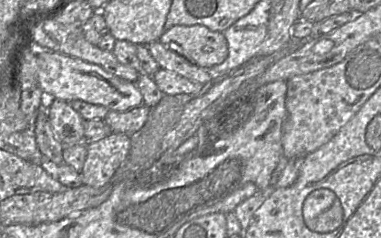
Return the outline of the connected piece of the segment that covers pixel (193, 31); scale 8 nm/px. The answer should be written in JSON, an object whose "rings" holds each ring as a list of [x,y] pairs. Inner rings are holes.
{"rings":[[[199,24],[175,25],[165,30],[158,40],[204,68],[216,66],[228,56],[228,43],[223,33]]]}

